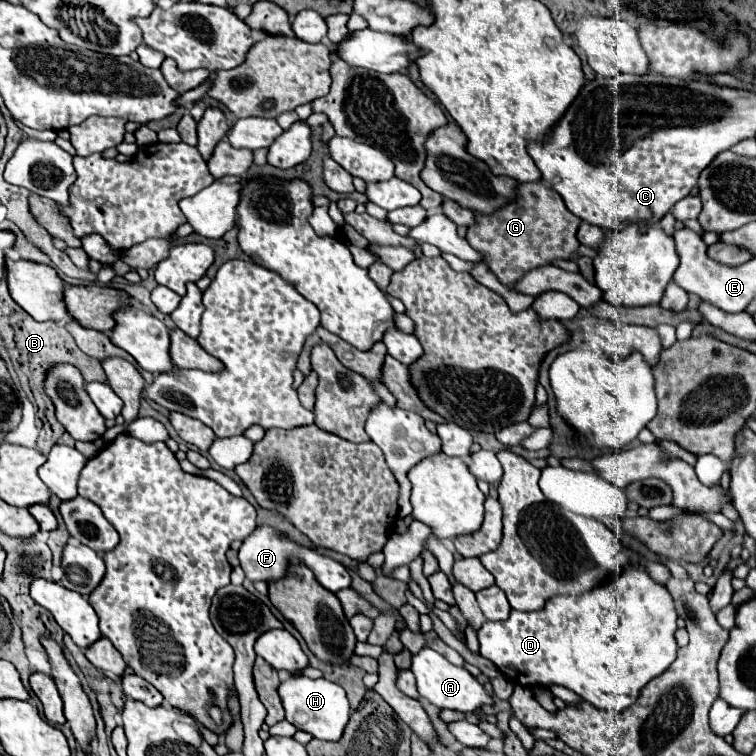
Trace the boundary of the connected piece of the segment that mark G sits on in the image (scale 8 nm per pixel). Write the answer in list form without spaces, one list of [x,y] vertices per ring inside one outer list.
[[[521,184],[517,188],[517,200],[491,216],[477,214],[477,224],[467,228],[467,242],[483,254],[483,264],[491,268],[501,284],[515,286],[527,274],[539,266],[549,266],[553,260],[573,260],[579,248],[577,228],[581,220],[571,214],[563,198],[545,184]]]

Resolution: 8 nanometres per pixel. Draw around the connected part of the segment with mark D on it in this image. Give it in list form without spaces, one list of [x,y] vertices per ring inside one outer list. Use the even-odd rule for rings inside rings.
[[[627,564],[625,570],[617,576],[613,576],[609,582],[605,584],[599,584],[591,590],[587,590],[585,594],[579,594],[579,596],[553,596],[545,602],[545,606],[537,612],[519,612],[519,610],[511,610],[509,618],[507,620],[499,620],[499,622],[493,622],[493,620],[487,620],[481,630],[479,630],[479,654],[489,658],[507,678],[511,678],[513,682],[521,684],[521,686],[545,686],[549,688],[551,684],[561,684],[569,690],[573,690],[577,696],[581,696],[583,700],[591,702],[595,708],[601,708],[601,710],[607,710],[611,714],[619,714],[623,712],[625,708],[629,708],[637,696],[639,696],[639,690],[655,676],[659,676],[677,656],[677,644],[675,644],[675,630],[677,630],[677,610],[675,610],[675,602],[673,602],[673,596],[669,594],[669,590],[661,584],[657,584],[655,580],[649,578],[647,570],[643,564]]]

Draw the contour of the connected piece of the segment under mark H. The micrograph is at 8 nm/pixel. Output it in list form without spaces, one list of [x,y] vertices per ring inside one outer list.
[[[289,676],[285,682],[279,684],[279,696],[283,702],[283,708],[287,712],[287,720],[295,724],[299,730],[305,730],[321,740],[339,740],[343,734],[343,728],[349,720],[349,702],[345,696],[345,690],[329,682],[325,678],[311,680],[307,676]]]

